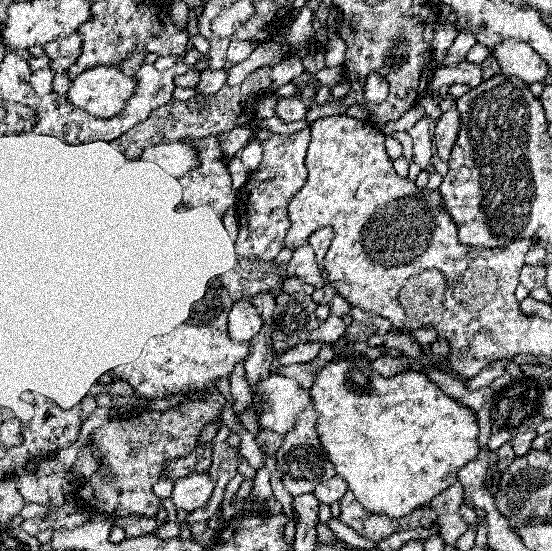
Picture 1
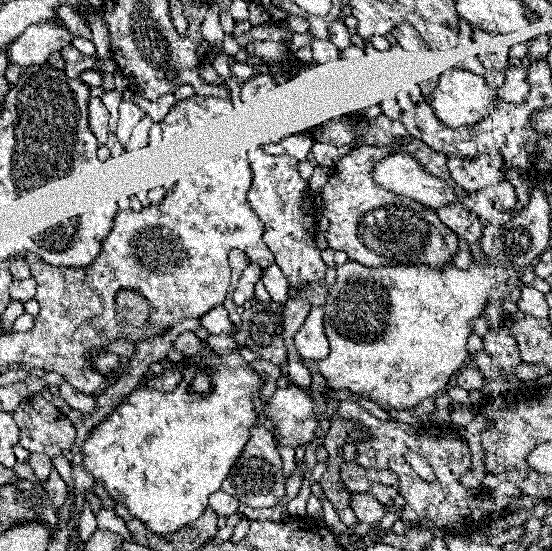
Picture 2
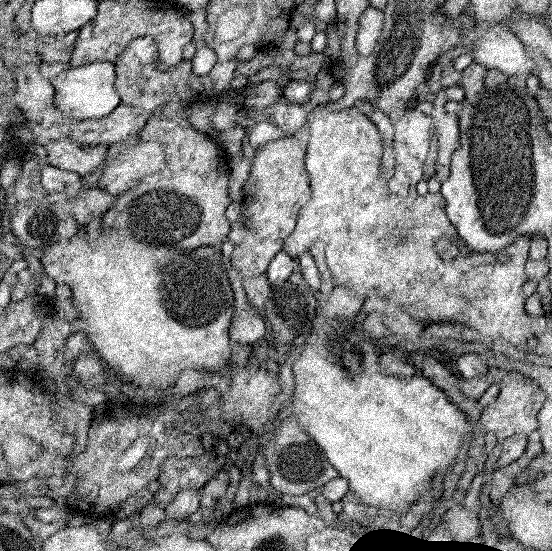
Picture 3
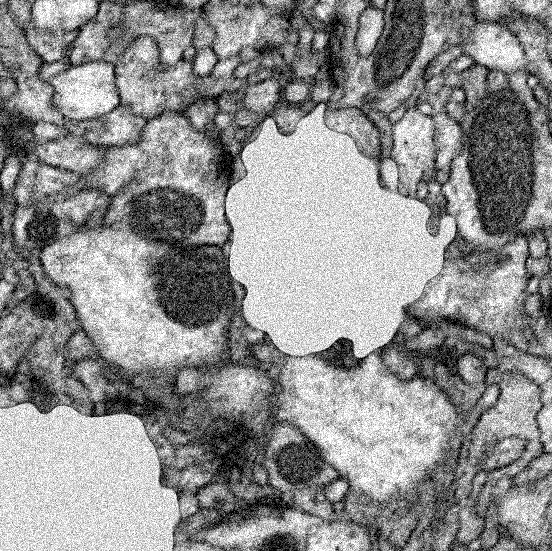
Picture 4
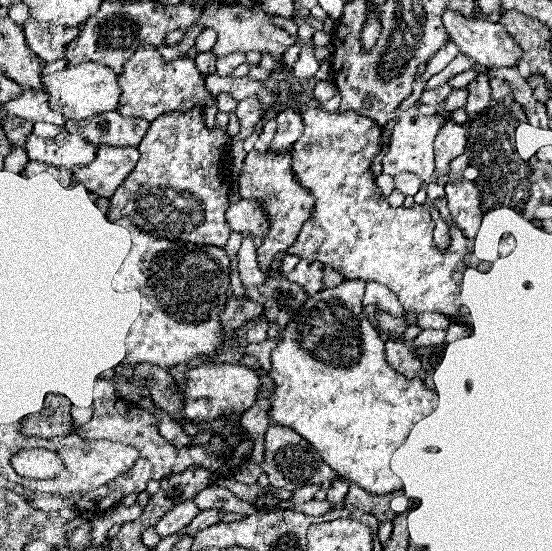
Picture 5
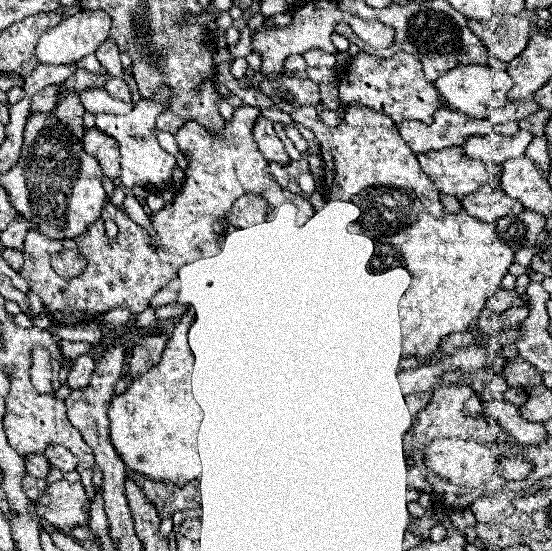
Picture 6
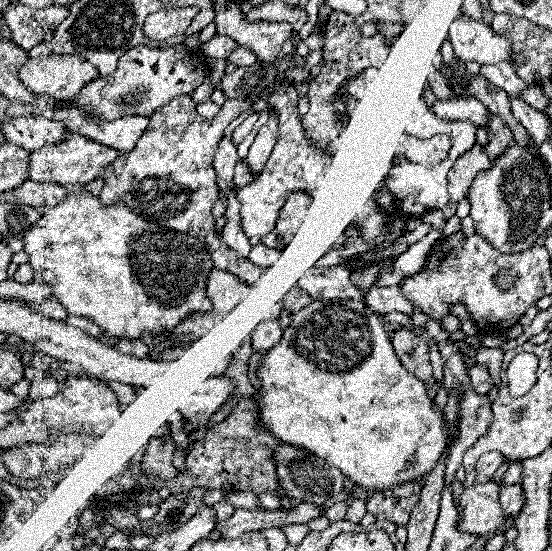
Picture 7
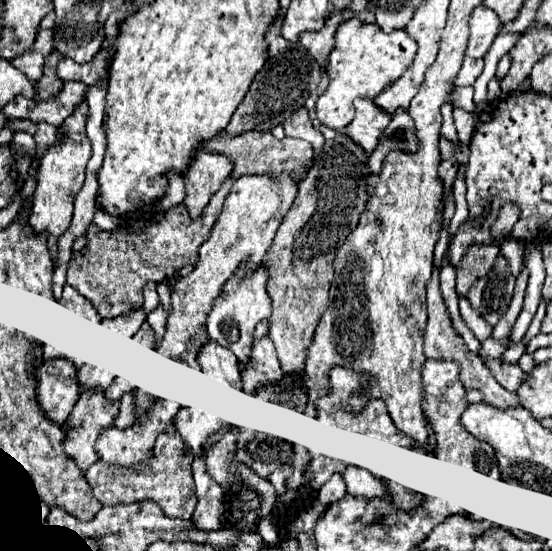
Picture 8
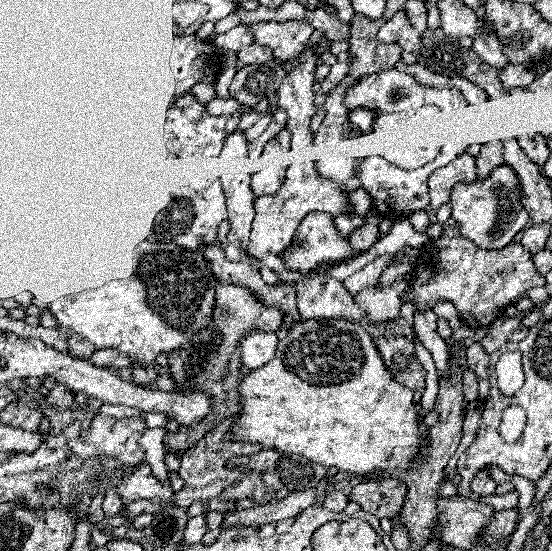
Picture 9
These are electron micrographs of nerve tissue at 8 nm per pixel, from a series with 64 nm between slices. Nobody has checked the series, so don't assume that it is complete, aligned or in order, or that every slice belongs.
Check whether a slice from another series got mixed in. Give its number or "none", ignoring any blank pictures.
8

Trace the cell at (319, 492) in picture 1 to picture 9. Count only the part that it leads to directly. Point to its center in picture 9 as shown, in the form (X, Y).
(335, 501)

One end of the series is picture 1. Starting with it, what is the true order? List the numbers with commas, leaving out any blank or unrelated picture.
1, 2, 3, 4, 5, 6, 7, 9

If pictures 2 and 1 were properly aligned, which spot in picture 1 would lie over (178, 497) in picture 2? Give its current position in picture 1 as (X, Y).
(379, 481)

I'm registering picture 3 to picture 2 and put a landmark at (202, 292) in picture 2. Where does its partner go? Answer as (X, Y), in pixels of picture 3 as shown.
(355, 276)

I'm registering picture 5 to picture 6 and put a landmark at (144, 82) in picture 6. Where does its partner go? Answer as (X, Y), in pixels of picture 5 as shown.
(407, 82)

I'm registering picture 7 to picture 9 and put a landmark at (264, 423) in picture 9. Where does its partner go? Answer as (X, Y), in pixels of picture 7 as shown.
(275, 416)

